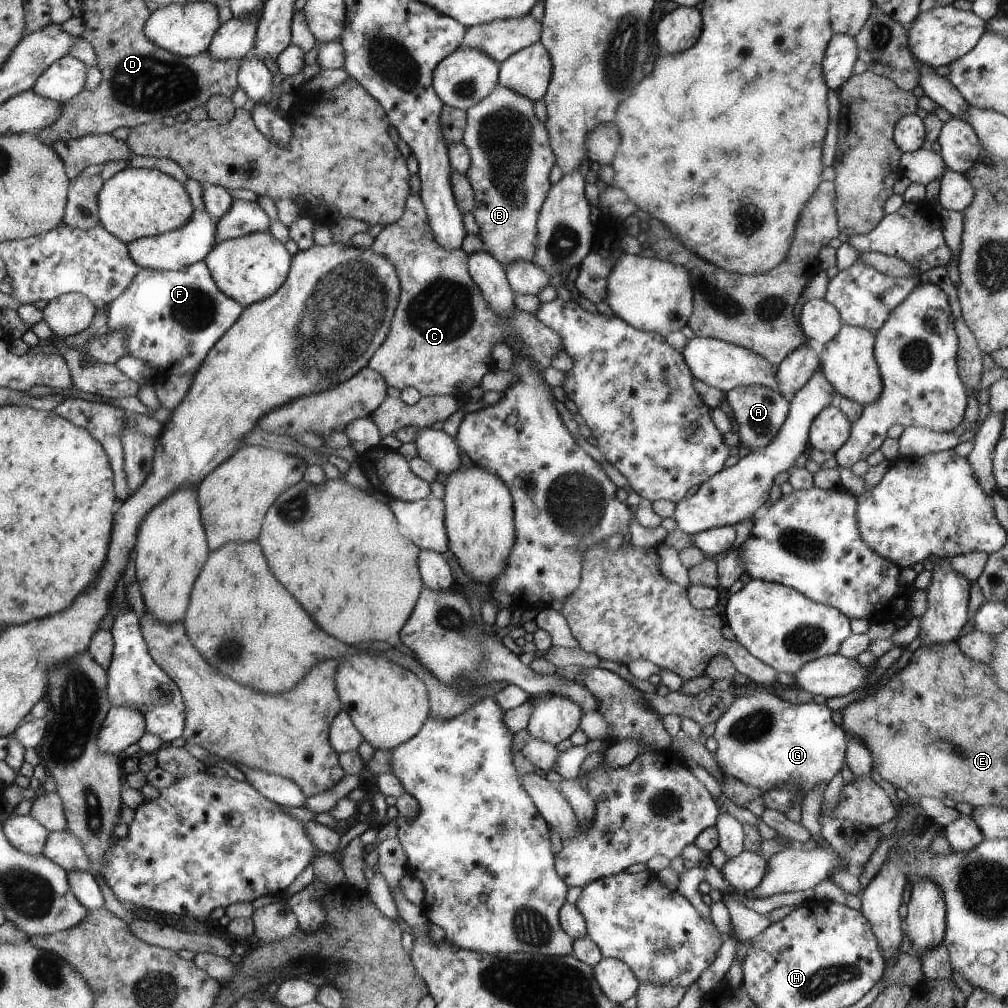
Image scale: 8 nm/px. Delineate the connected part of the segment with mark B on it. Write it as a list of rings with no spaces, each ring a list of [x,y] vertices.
[[[496,84],[485,98],[470,106],[466,112],[466,125],[461,137],[470,156],[469,168],[464,172],[474,192],[472,215],[479,229],[483,250],[504,266],[517,259],[531,261],[536,251],[536,220],[541,203],[551,190],[547,176],[555,165],[546,126],[543,126],[535,114],[533,103],[516,92]]]

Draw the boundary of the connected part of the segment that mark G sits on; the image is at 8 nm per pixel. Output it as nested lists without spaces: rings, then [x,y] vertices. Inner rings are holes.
[[[763,688],[753,690],[753,692],[749,692],[749,694],[736,696],[736,699],[731,703],[731,706],[729,706],[729,708],[714,722],[714,724],[715,728],[712,737],[717,743],[717,748],[715,753],[711,754],[715,757],[718,769],[722,772],[723,776],[732,776],[733,778],[740,780],[743,784],[758,788],[759,790],[762,790],[762,792],[778,788],[779,785],[787,783],[788,785],[797,787],[803,795],[808,793],[816,784],[822,781],[827,782],[831,780],[834,774],[840,772],[841,762],[848,744],[847,734],[845,734],[844,729],[835,726],[831,719],[831,710],[827,709],[824,705],[813,701],[803,704],[791,704],[787,701],[781,700],[776,692],[763,690]]]

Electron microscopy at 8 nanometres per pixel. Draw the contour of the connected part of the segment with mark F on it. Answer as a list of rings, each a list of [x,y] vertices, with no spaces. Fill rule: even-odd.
[[[204,260],[176,271],[138,268],[125,292],[109,305],[109,328],[111,333],[124,331],[126,354],[154,366],[153,384],[157,384],[175,375],[192,377],[217,339],[240,318],[243,310],[244,306],[217,288]]]

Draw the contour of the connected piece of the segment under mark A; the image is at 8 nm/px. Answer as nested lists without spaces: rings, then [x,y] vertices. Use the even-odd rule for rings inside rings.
[[[737,385],[724,393],[733,418],[737,423],[738,444],[747,448],[749,453],[763,451],[777,436],[784,420],[788,418],[790,401],[780,392],[759,385]]]

